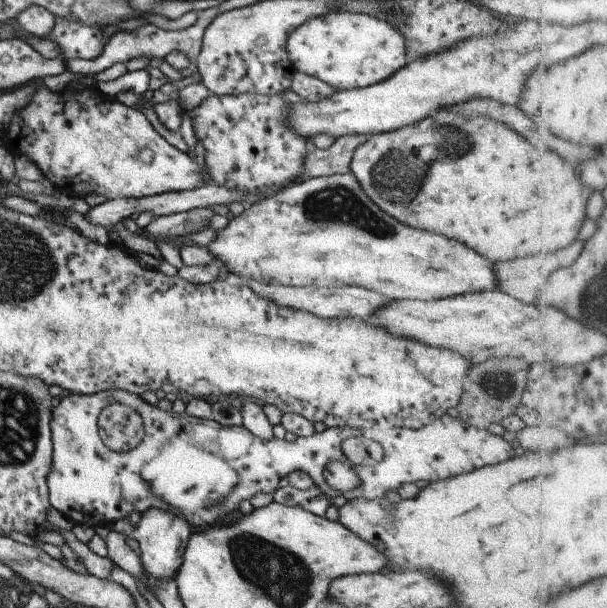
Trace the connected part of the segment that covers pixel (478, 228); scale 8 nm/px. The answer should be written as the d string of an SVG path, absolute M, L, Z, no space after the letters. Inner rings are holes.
M449 112L433 113L431 117L425 117L423 121L413 123L412 126L400 127L399 130L391 130L385 134L377 134L371 136L365 143L357 146L349 162L350 173L354 175L359 187L363 193L377 206L383 213L387 213L389 217L397 219L399 223L405 223L409 227L415 229L425 229L431 233L439 233L445 235L449 239L455 239L459 243L465 243L469 249L479 251L479 255L487 257L487 259L495 259L495 261L507 261L507 259L521 259L527 255L539 255L539 253L555 253L559 249L570 246L577 239L577 235L585 223L587 217L587 201L591 197L591 189L585 187L583 183L579 183L579 179L575 177L575 167L567 161L563 161L557 151L551 151L549 147L545 149L537 149L531 147L529 143L525 143L525 139L521 139L521 135L509 131L505 125L499 123L491 123L487 119L473 118L466 120L457 114Z

